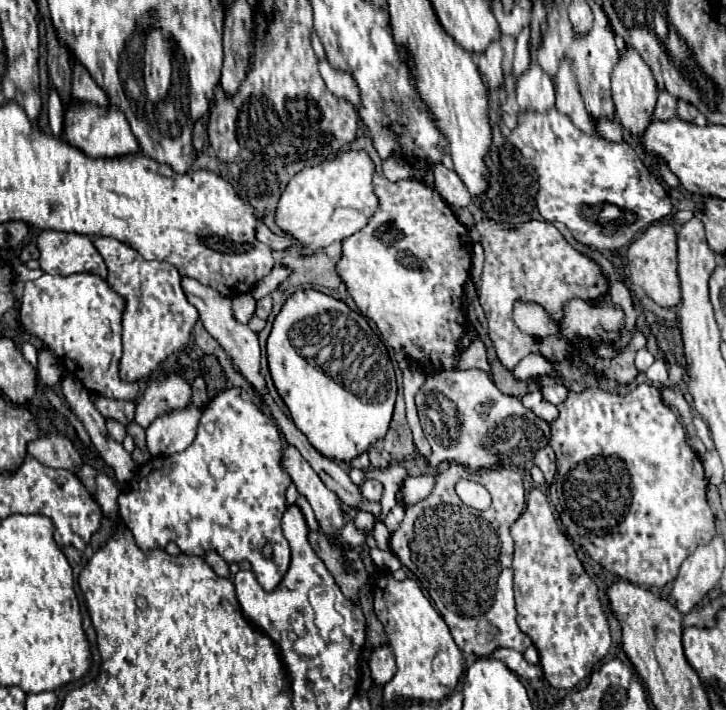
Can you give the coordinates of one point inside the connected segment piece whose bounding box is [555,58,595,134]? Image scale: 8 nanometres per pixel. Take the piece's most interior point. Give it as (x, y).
(568, 100)

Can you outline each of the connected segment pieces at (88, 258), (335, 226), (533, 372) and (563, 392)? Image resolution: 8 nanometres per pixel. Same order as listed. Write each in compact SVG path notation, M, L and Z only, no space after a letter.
M43 230L37 238L37 246L41 252L41 270L47 274L71 276L77 272L89 272L107 280L107 266L91 244L91 238L85 234Z
M343 152L335 160L303 168L289 180L279 198L275 214L277 226L301 244L305 256L325 250L337 240L349 238L367 224L369 216L373 216L379 206L379 200L373 194L373 174L375 166L367 152Z
M529 354L525 356L515 368L513 368L513 376L517 380L529 380L529 378L537 378L543 374L553 374L553 366L539 354Z
M553 384L553 386L541 386L541 394L547 402L559 404L567 398L567 388L563 384Z

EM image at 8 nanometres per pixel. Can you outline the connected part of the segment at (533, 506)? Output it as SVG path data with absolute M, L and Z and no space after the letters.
M533 488L529 492L527 508L521 514L521 518L511 526L511 536L515 540L513 570L515 570L517 626L523 634L527 634L533 640L539 652L539 664L545 680L557 690L573 690L581 680L585 680L593 672L593 668L611 650L611 630L599 598L599 588L593 582L593 578L585 572L583 564L579 562L573 542L565 534L561 534L551 504L547 502L541 490Z

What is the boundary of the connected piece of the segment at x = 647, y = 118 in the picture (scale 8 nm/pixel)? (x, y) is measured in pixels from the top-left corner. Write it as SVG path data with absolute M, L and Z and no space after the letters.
M627 48L621 54L621 58L619 58L619 62L611 74L611 86L613 86L611 90L613 90L613 102L615 102L615 118L631 134L635 134L635 136L643 134L643 130L651 122L651 116L655 110L657 82L651 74L651 68L645 64L645 60L641 58L641 54L637 50Z

